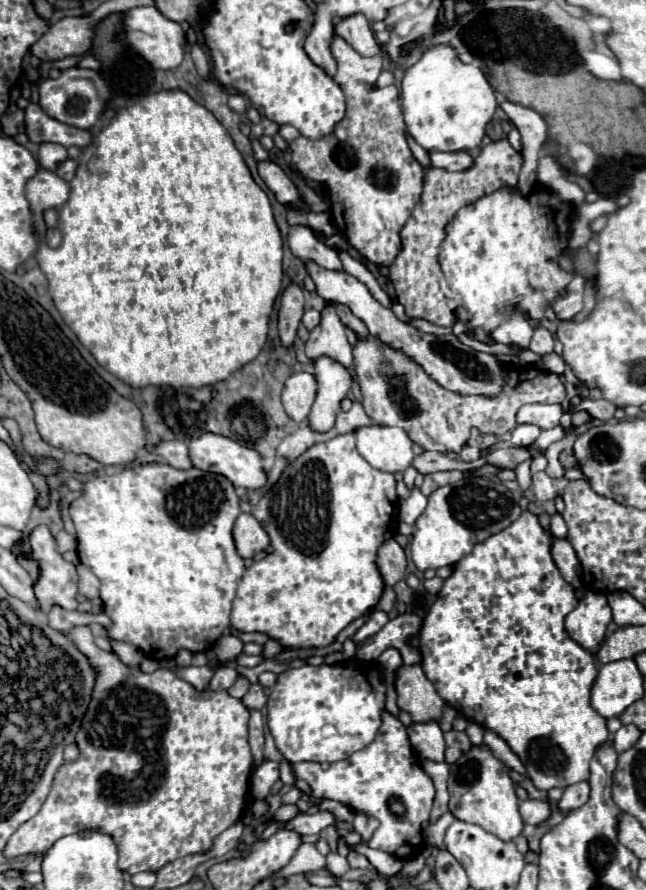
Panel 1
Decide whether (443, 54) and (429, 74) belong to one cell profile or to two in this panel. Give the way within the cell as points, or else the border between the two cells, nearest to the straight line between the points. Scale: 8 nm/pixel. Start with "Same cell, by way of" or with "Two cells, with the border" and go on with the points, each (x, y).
Same cell, by way of (440, 67)

